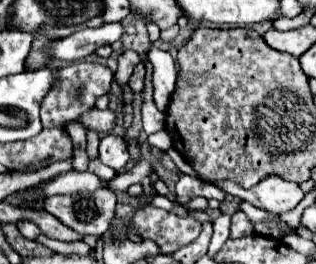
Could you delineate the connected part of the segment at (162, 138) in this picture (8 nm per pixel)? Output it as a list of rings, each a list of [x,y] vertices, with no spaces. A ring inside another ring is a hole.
[[[160,130],[160,132],[156,132],[156,134],[150,134],[150,136],[148,136],[148,142],[154,144],[154,146],[158,146],[160,150],[172,148],[172,138],[170,138],[170,134],[166,134],[166,130]]]

